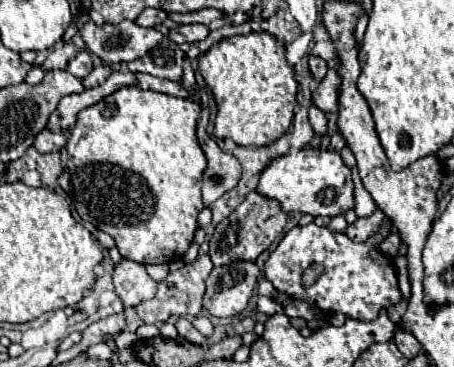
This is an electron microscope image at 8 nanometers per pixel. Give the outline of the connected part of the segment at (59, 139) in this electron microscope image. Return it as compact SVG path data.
M43 129L37 137L35 137L35 143L33 147L39 151L39 153L51 153L51 151L59 151L61 147L65 147L67 143L67 131L49 131L49 129Z

